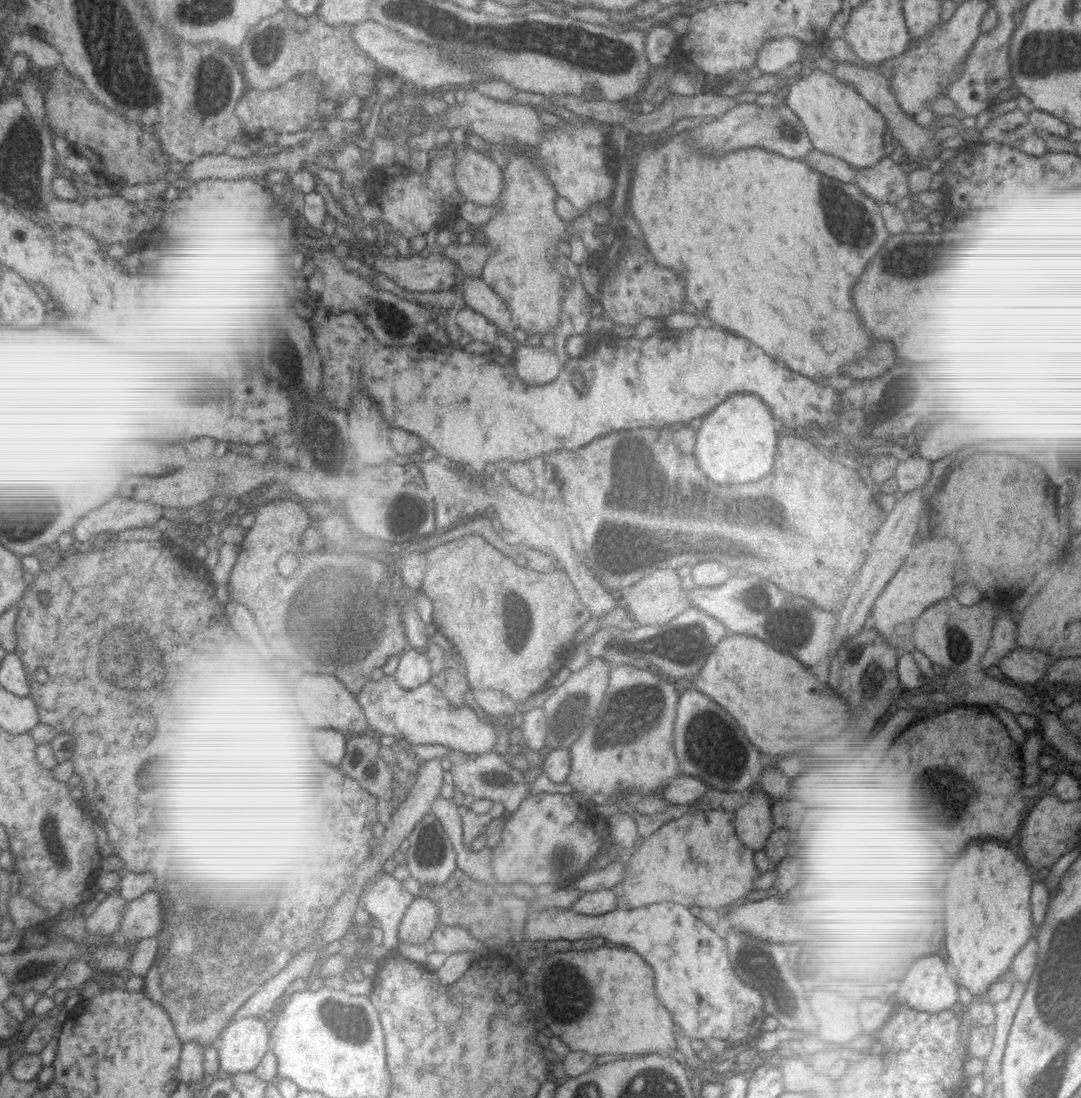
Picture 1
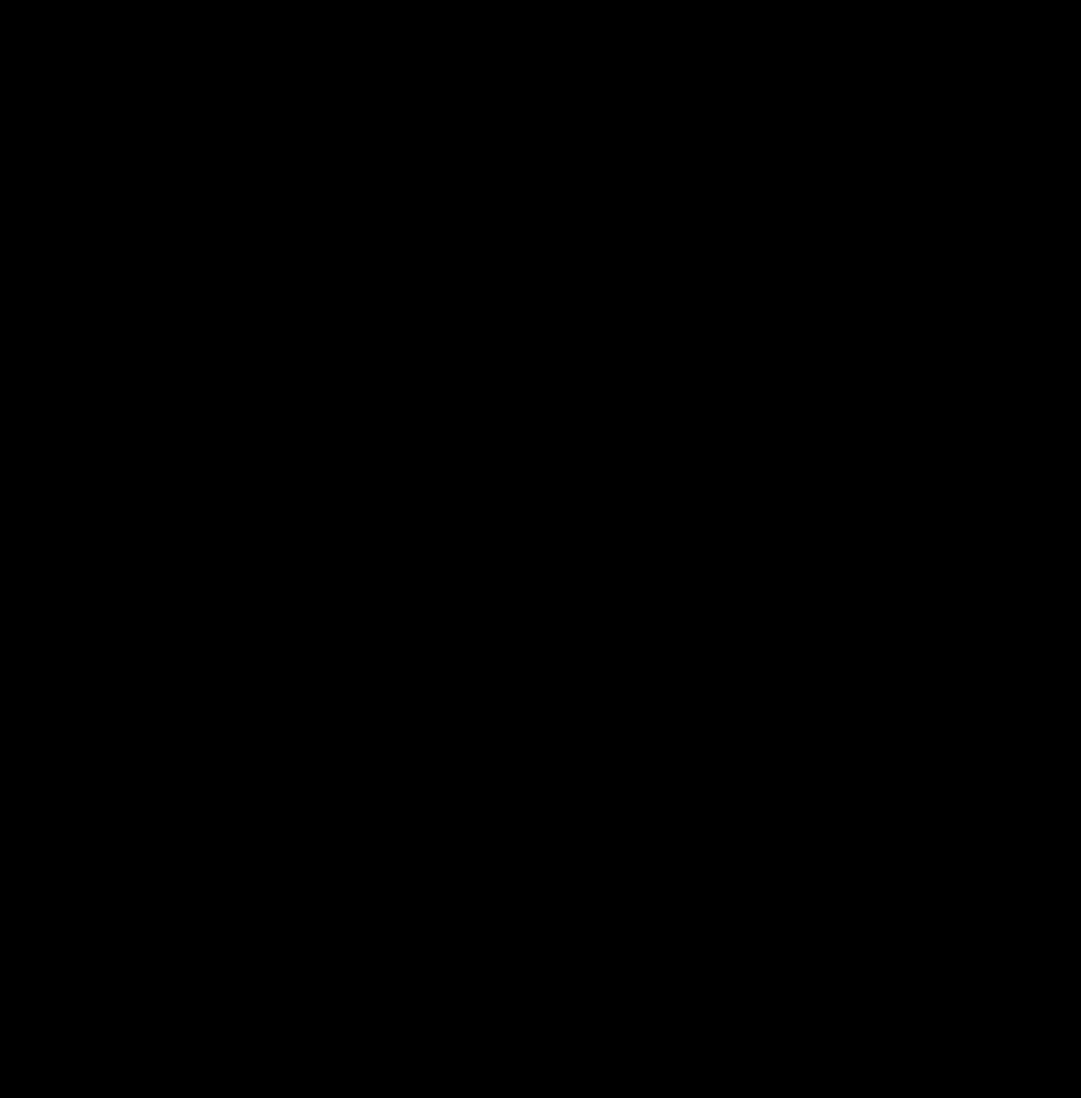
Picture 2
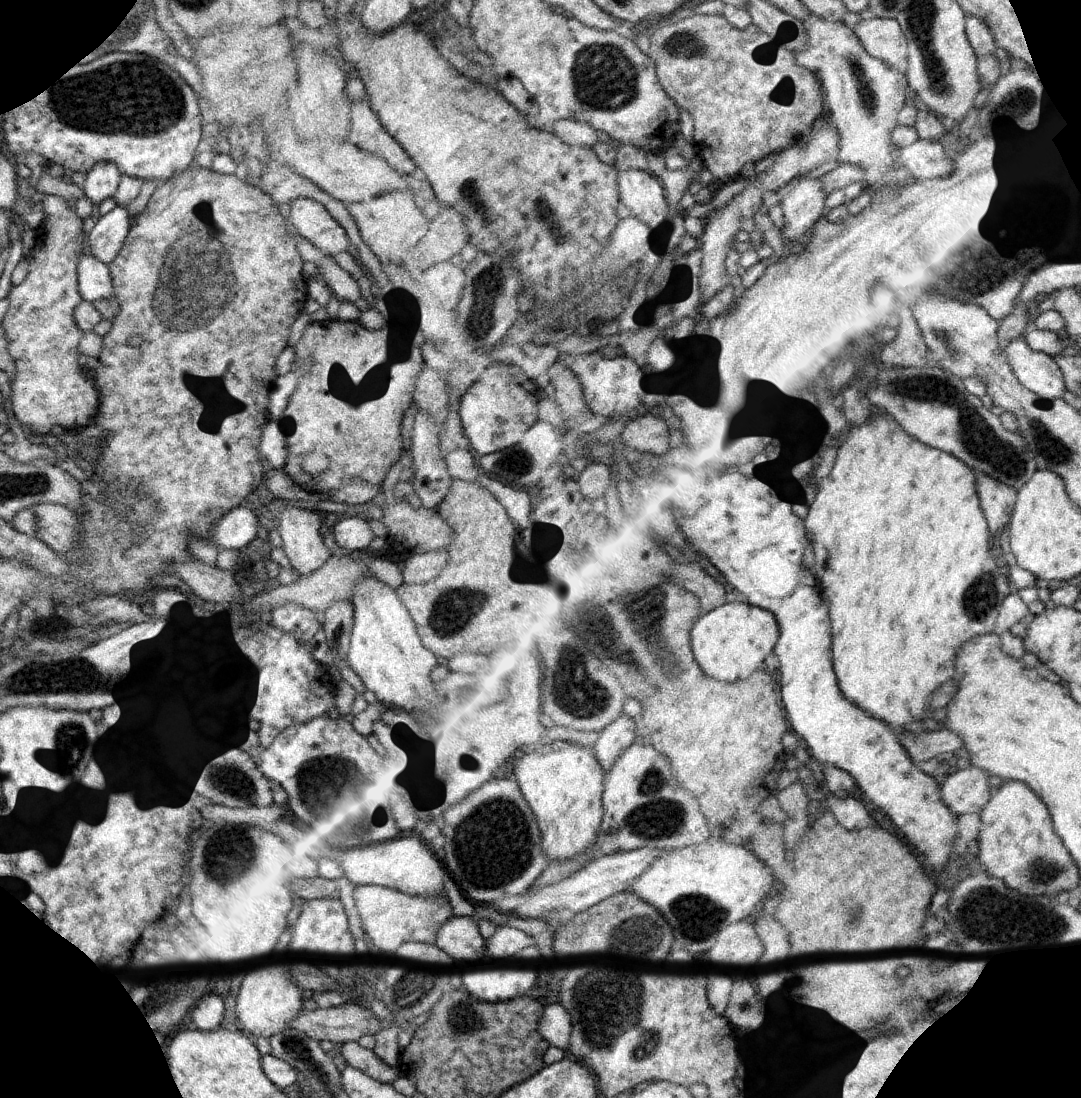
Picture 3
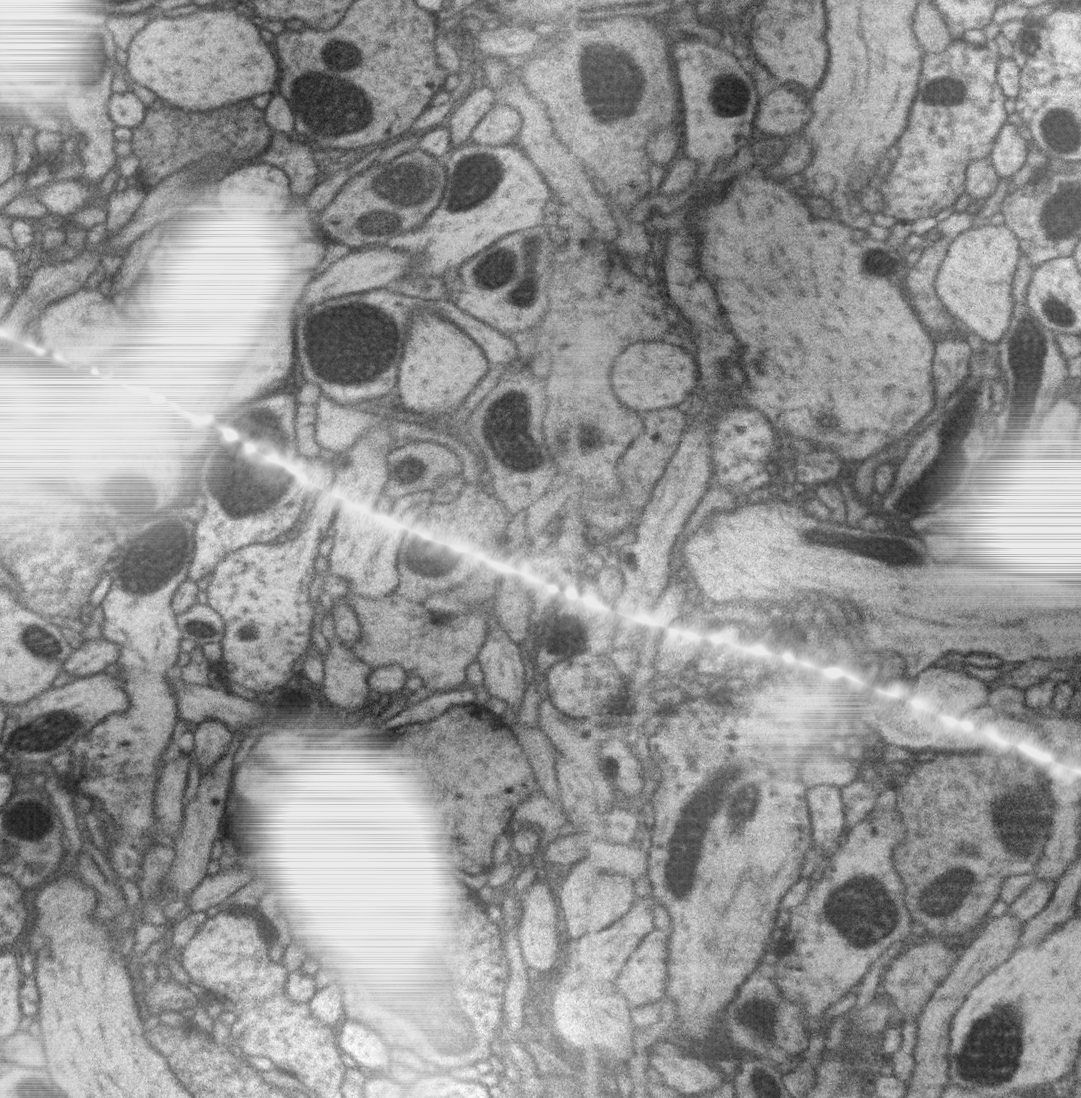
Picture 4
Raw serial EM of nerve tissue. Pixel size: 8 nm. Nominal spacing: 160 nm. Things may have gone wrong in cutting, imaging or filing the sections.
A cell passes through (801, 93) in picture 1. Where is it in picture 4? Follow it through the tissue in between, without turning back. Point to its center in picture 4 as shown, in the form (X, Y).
(977, 283)

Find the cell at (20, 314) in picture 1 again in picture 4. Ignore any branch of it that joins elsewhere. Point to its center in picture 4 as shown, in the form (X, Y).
(690, 1077)

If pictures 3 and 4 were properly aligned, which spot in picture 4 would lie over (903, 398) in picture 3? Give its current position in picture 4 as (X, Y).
(928, 474)

